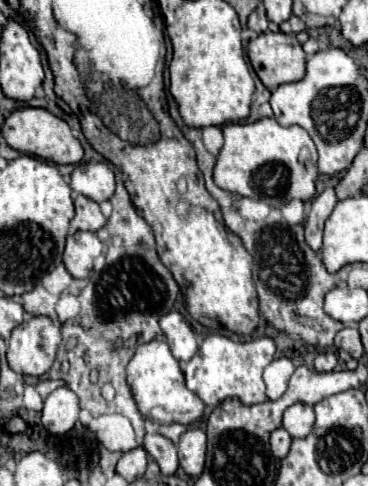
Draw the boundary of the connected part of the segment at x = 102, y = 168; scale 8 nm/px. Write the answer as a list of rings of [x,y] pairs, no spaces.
[[[102,162],[76,164],[76,168],[72,172],[70,188],[76,194],[82,194],[82,196],[92,198],[96,202],[110,200],[114,188],[116,188],[114,172]]]

